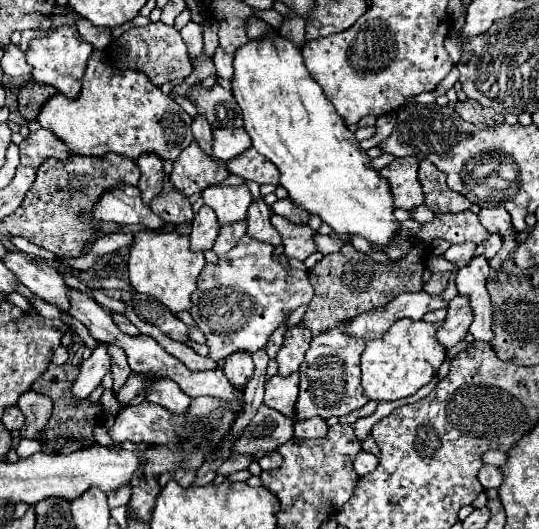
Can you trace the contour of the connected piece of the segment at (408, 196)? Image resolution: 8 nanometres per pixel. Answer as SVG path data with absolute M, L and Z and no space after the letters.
M396 158L380 170L380 176L390 182L396 208L414 210L424 204L424 192L418 180L418 158Z

